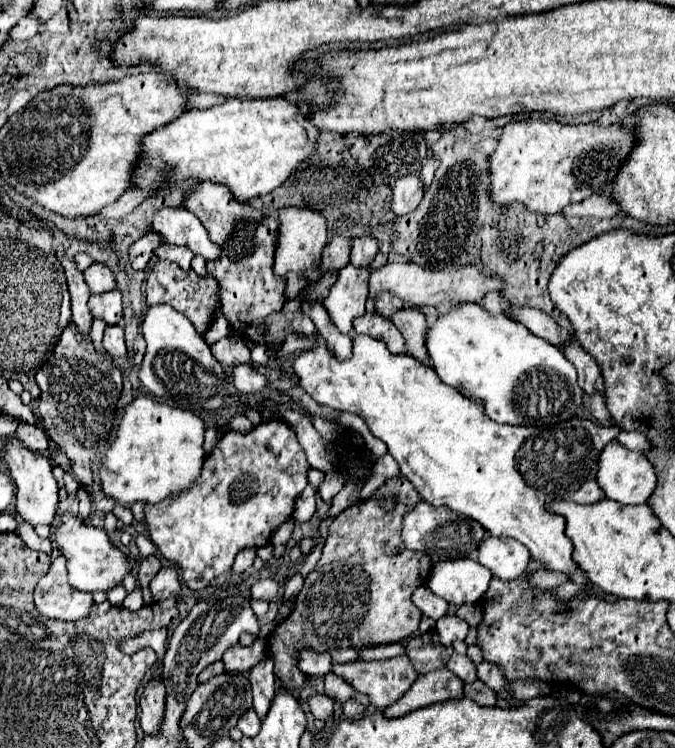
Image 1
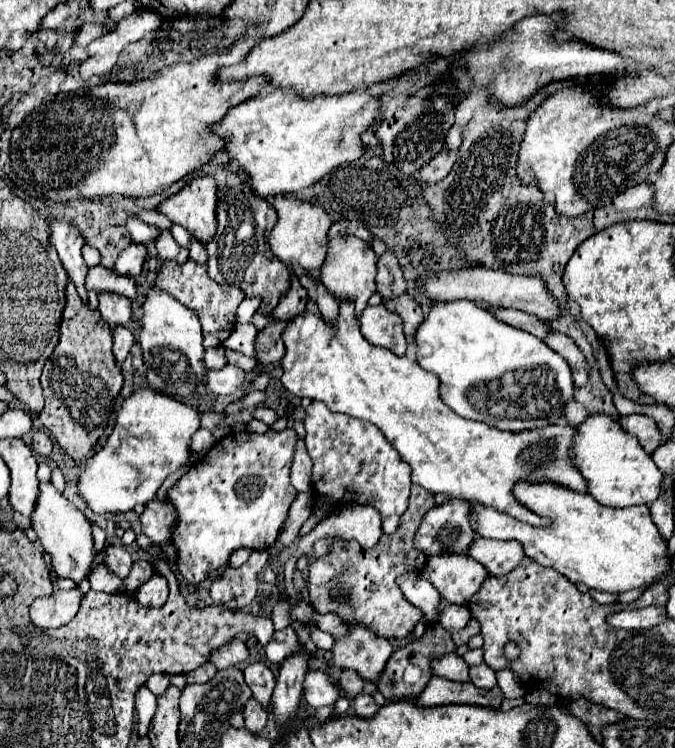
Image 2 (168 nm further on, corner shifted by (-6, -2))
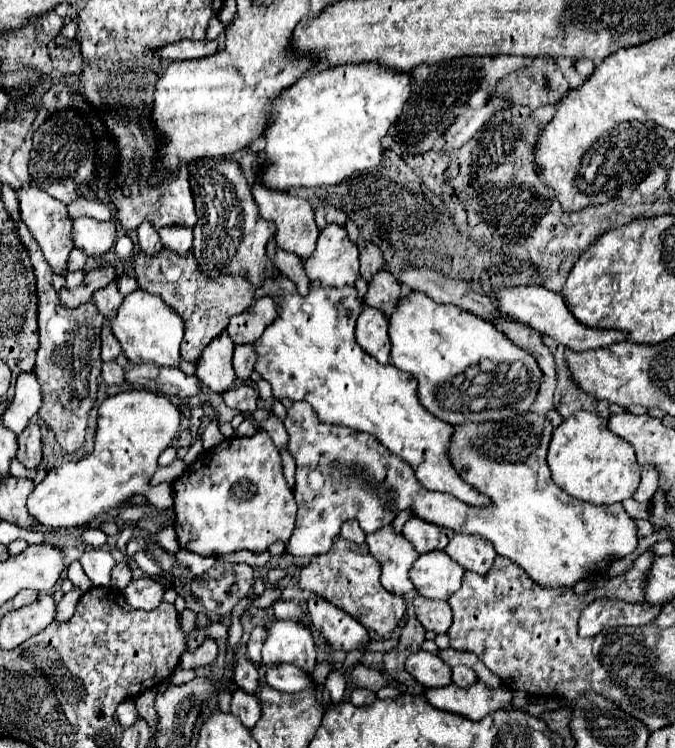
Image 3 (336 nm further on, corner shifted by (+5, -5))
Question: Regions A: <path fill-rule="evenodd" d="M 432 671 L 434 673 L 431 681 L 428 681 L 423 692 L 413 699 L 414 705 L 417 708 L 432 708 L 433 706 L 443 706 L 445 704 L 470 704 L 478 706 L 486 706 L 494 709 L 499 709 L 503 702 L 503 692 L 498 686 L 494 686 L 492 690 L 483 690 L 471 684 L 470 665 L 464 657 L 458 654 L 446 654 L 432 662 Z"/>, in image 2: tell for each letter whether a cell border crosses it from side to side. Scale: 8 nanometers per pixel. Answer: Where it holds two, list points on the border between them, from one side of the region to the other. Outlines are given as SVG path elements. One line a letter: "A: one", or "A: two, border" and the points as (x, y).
A: two, border (434, 675), (441, 675), (455, 681), (470, 682)

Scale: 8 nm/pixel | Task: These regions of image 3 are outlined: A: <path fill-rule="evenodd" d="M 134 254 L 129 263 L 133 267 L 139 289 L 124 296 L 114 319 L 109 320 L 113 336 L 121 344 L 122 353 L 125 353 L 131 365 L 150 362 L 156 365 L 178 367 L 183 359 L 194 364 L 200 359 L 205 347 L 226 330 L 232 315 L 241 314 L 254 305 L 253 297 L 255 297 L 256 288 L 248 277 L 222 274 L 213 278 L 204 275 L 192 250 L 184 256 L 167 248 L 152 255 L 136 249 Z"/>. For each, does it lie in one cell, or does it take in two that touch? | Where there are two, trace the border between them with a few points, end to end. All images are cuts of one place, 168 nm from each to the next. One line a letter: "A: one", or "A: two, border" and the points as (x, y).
A: two, border (139, 288), (157, 295), (182, 320), (183, 335), (179, 345), (181, 359)

